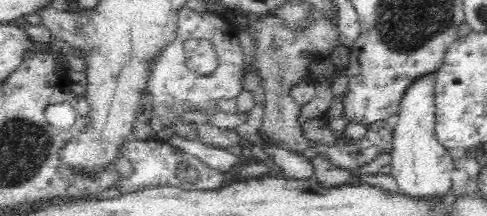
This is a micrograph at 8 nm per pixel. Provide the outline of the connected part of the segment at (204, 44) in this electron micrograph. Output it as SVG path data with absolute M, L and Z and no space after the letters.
M201 38L186 40L184 55L187 68L199 77L212 76L218 67L217 53L210 40Z

